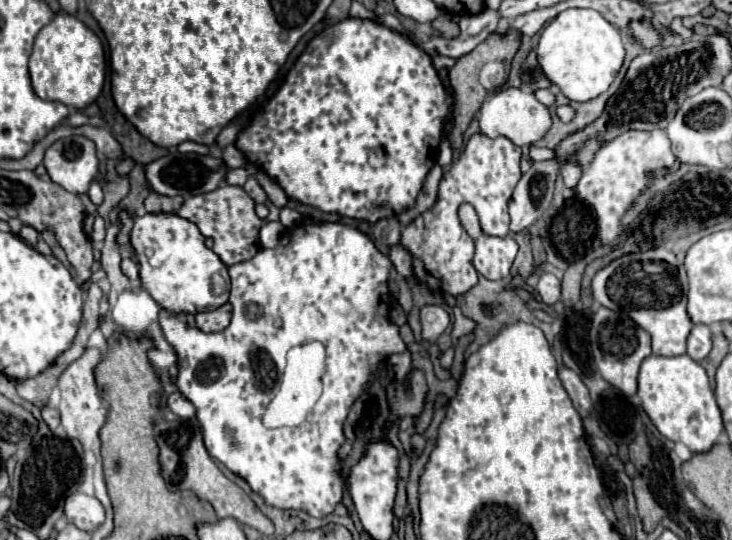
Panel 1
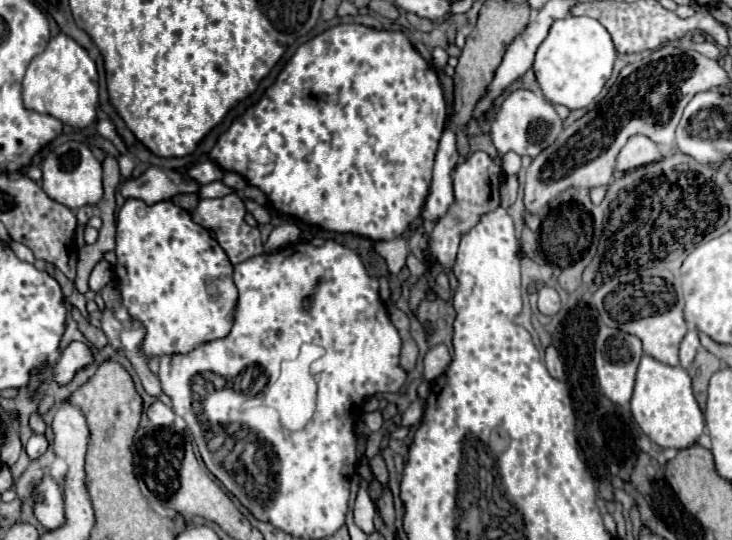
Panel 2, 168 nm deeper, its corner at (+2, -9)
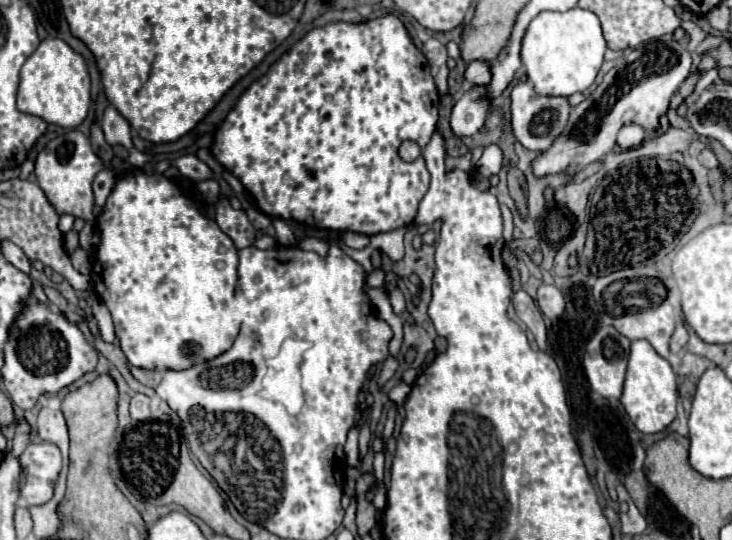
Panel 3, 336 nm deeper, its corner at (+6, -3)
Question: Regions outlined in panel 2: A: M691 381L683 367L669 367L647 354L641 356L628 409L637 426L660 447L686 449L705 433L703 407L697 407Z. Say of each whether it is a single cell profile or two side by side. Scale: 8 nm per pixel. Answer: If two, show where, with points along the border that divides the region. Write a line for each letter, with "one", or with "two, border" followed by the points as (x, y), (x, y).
A: one

